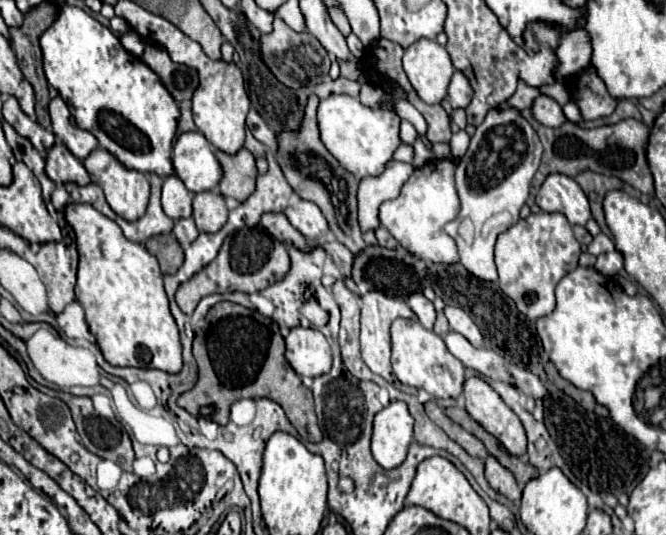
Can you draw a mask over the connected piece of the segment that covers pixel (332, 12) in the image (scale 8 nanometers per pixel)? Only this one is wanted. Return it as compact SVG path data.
M329 8L329 16L331 16L333 24L341 30L343 36L349 36L349 34L351 34L351 32L349 32L349 22L347 22L345 14L343 14L339 8Z

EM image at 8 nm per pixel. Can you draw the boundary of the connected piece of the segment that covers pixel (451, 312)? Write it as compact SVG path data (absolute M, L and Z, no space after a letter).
M447 306L447 308L445 308L445 316L447 316L447 320L449 320L451 330L463 334L473 346L481 348L483 336L481 336L481 332L479 332L479 328L475 326L475 322L473 322L461 308L457 308L457 306Z

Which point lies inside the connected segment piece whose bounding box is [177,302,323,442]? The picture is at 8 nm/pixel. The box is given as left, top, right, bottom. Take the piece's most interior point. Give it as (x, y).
(239, 352)

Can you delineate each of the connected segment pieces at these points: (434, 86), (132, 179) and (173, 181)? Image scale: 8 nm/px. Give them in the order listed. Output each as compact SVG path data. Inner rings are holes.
M421 38L411 44L403 56L403 68L423 102L439 104L447 96L455 68L449 52L439 42Z
M105 148L93 150L93 154L89 154L83 164L85 164L85 168L91 174L91 182L97 184L97 186L101 186L101 190L105 192L105 198L107 198L107 202L113 208L115 214L119 214L125 220L139 220L145 214L147 202L149 202L149 180L147 180L147 176L143 172L125 168Z
M167 176L163 180L163 210L169 218L189 218L191 216L191 192L183 186L183 182L177 176Z

